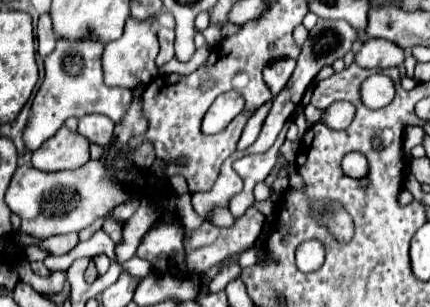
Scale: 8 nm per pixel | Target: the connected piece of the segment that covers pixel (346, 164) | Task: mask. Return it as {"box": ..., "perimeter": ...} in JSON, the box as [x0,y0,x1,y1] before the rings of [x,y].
{"box":[342,153,368,179],"perimeter":[[[348,153],[342,161],[342,169],[348,177],[364,179],[368,175],[368,161],[362,153]]]}

